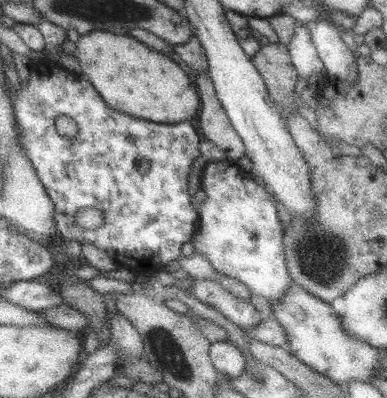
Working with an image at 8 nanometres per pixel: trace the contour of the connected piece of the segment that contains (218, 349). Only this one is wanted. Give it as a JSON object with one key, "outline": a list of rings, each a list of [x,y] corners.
{"outline":[[[229,340],[210,343],[210,359],[219,376],[229,379],[241,376],[248,363],[237,345]]]}

